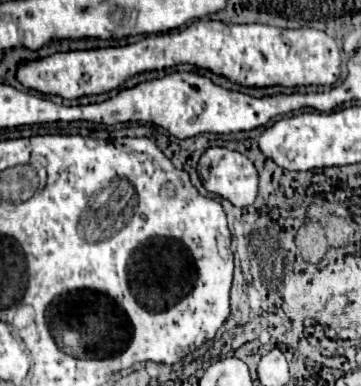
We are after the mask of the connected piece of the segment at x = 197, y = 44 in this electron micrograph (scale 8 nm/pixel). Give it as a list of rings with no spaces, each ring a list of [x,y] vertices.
[[[208,20],[208,22],[192,22],[188,28],[174,32],[174,34],[150,34],[134,44],[126,46],[108,46],[108,48],[92,48],[92,50],[68,50],[56,52],[52,56],[40,60],[22,62],[16,68],[16,80],[24,88],[38,90],[42,94],[56,94],[68,100],[86,96],[86,94],[100,94],[118,88],[128,80],[128,76],[146,72],[146,70],[162,70],[176,64],[194,64],[198,68],[206,68],[214,74],[226,76],[244,86],[324,86],[334,84],[340,78],[340,48],[334,38],[324,34],[322,30],[278,30],[276,26],[228,26],[224,22]]]

